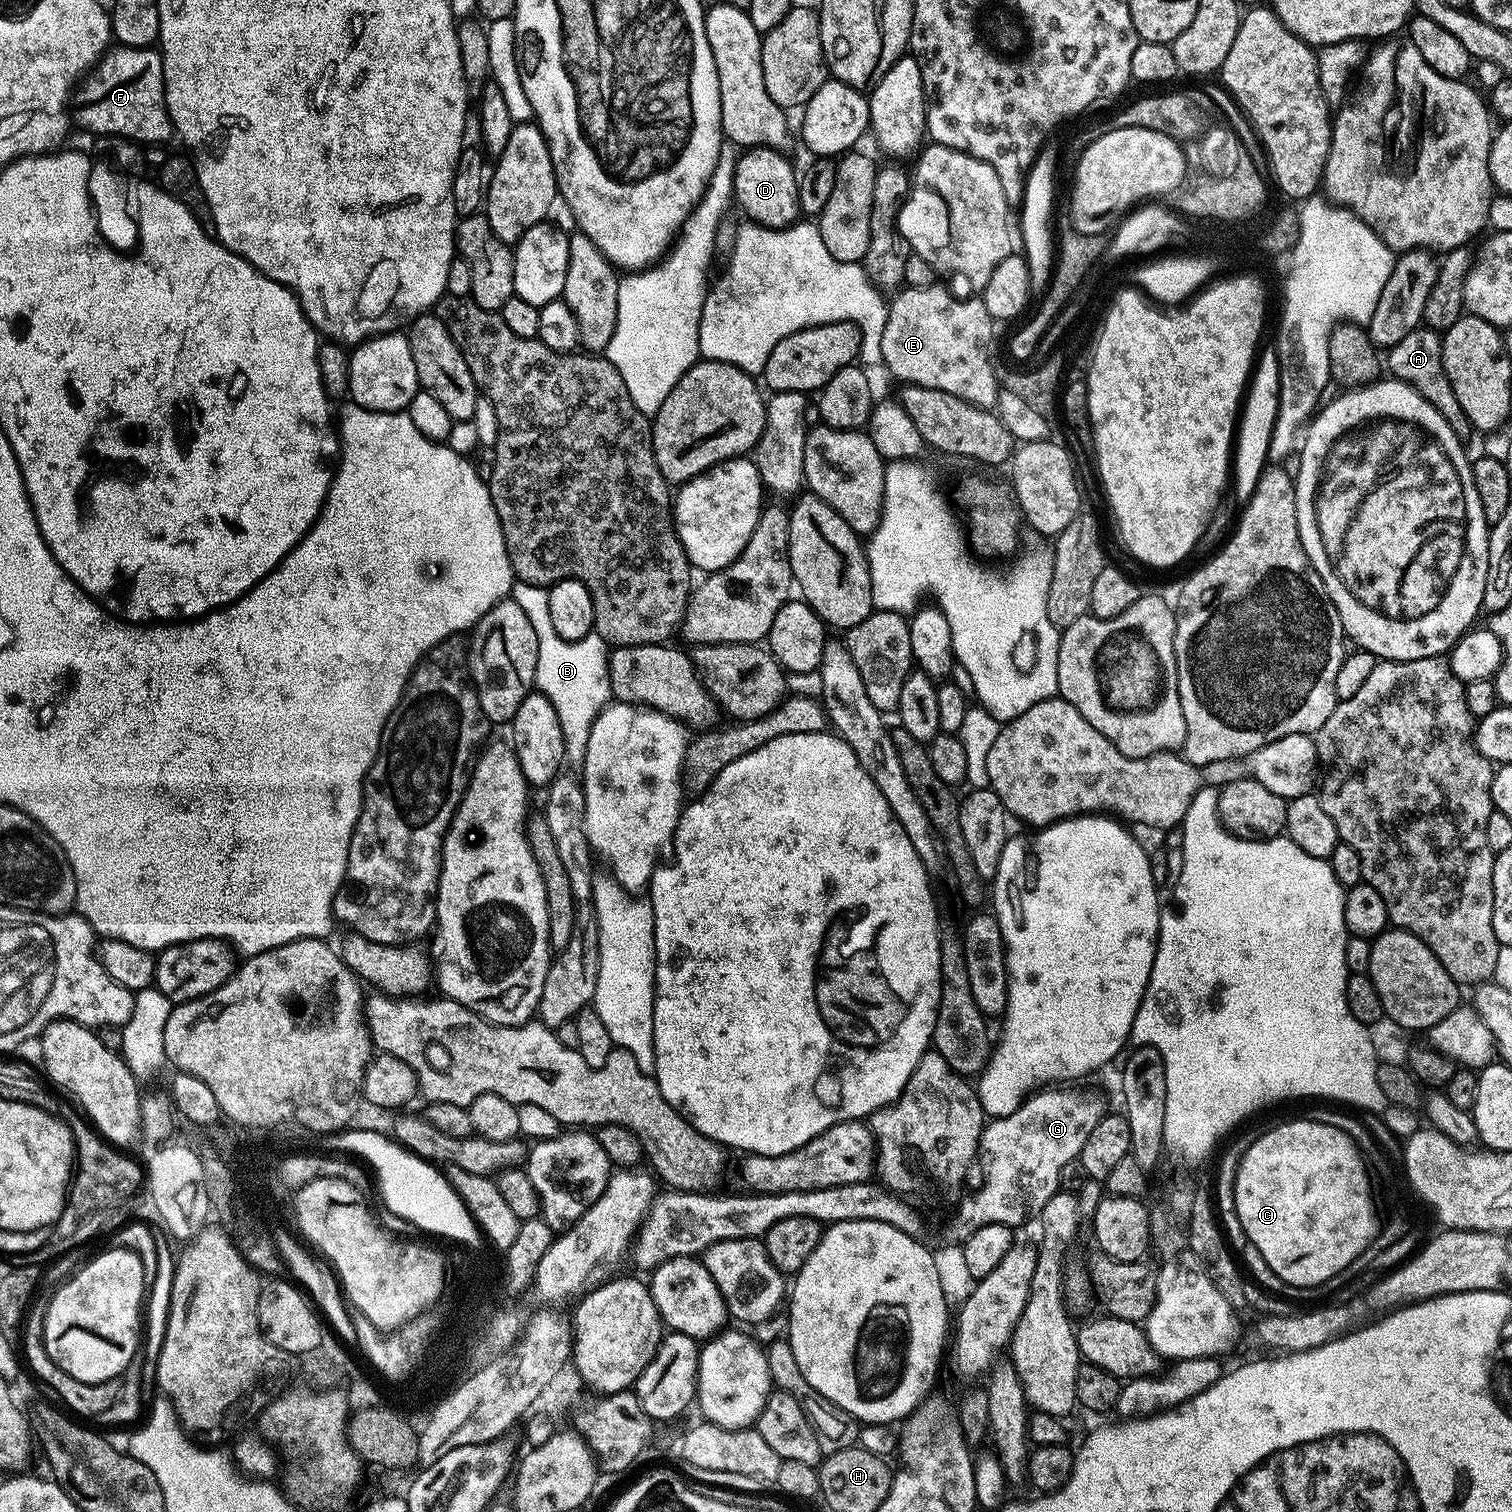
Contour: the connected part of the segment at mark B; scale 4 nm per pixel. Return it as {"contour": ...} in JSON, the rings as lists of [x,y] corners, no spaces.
{"contour":[[[516,582],[512,585],[511,599],[522,606],[526,618],[530,618],[530,626],[534,626],[534,634],[538,636],[538,666],[536,667],[535,687],[554,706],[554,714],[558,714],[558,722],[562,726],[562,738],[564,739],[564,754],[567,763],[576,766],[583,765],[586,754],[586,742],[590,742],[590,726],[596,720],[596,716],[613,699],[612,686],[608,683],[608,653],[609,645],[605,644],[595,630],[583,636],[581,640],[567,640],[554,630],[554,622],[550,622],[550,602],[548,593],[541,585]]]}

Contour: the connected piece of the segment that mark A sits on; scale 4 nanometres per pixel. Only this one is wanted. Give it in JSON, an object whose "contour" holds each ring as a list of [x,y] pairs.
{"contour":[[[1421,326],[1415,328],[1410,334],[1406,334],[1406,338],[1402,338],[1402,342],[1398,342],[1393,348],[1387,349],[1386,352],[1386,368],[1388,368],[1393,377],[1402,382],[1406,382],[1408,386],[1417,394],[1417,397],[1423,403],[1432,405],[1432,411],[1440,415],[1441,421],[1454,434],[1458,434],[1461,438],[1468,438],[1473,435],[1474,429],[1470,421],[1466,418],[1466,414],[1462,410],[1462,406],[1458,406],[1458,398],[1454,398],[1454,386],[1450,386],[1450,378],[1446,378],[1446,370],[1442,366],[1442,336],[1435,328]]]}

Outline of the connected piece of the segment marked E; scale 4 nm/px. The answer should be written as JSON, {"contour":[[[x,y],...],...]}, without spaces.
{"contour":[[[933,286],[930,288],[910,288],[905,287],[903,290],[897,291],[893,300],[888,304],[888,317],[886,318],[886,330],[882,330],[882,364],[888,367],[888,372],[894,379],[900,380],[904,384],[917,384],[918,386],[926,386],[934,390],[942,390],[946,394],[954,394],[958,398],[962,398],[970,404],[976,404],[979,408],[992,410],[998,404],[998,372],[992,369],[992,364],[988,361],[988,347],[992,344],[992,327],[994,321],[992,315],[986,310],[983,299],[972,298],[976,300],[960,301],[958,297],[951,296],[946,289],[941,286]]]}

